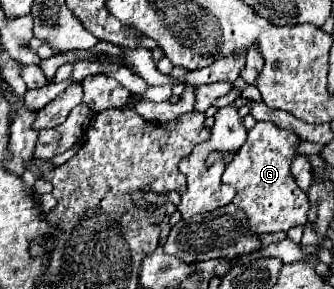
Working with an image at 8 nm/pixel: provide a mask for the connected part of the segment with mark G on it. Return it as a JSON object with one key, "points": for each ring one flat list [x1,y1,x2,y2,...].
{"points":[[256,123,248,131,248,139,236,153,234,161,226,167,222,181,236,189,232,203,246,213,250,233,274,233,288,231,296,225,308,223,308,201,306,193,298,189,294,177,290,175,290,161,296,155,298,135,276,127,274,123]]}

